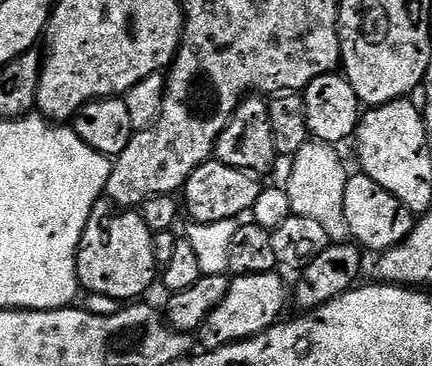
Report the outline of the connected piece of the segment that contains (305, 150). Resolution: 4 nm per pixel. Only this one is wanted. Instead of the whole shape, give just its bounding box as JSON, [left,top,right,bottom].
[285,142,350,244]

